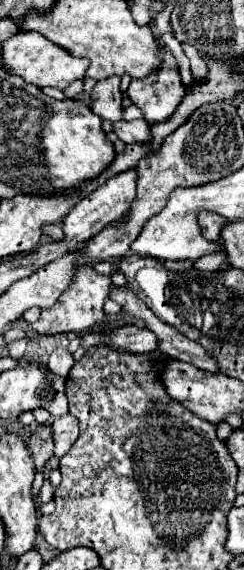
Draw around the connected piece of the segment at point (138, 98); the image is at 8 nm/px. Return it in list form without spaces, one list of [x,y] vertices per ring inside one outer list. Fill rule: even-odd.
[[[164,47],[164,65],[144,79],[134,79],[128,87],[130,101],[142,111],[148,123],[166,121],[184,99],[184,85],[172,53]]]

